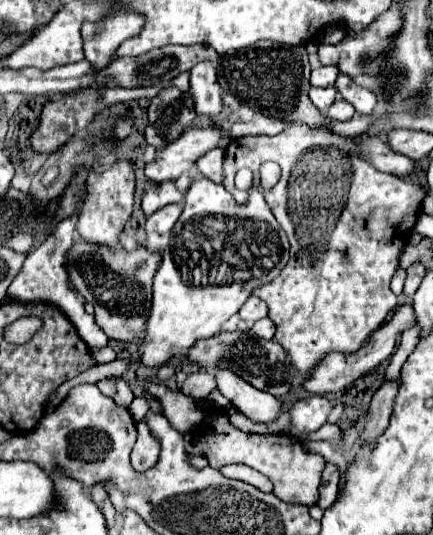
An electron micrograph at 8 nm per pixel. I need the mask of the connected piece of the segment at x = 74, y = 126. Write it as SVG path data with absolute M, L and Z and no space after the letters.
M183 73L179 77L175 77L173 81L169 81L164 84L157 85L155 87L135 87L133 89L117 89L117 87L107 87L105 91L99 91L99 89L85 89L85 91L77 91L73 95L65 95L61 97L59 101L49 101L45 107L43 107L43 113L41 113L41 121L39 121L39 127L35 129L35 133L31 135L31 149L35 153L53 153L57 151L59 147L63 147L75 133L83 131L91 119L105 107L113 105L113 103L121 103L121 101L131 101L131 99L150 98L157 96L159 91L164 89L166 85L175 85L179 87L183 93L189 89L189 75Z

